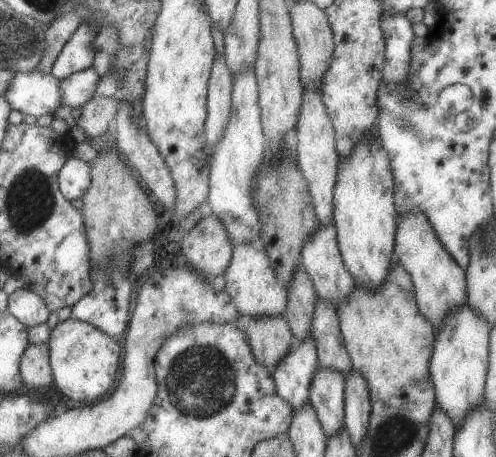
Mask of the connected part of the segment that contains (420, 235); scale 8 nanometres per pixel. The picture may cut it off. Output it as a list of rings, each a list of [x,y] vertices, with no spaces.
[[[405,210],[401,216],[396,214],[394,260],[399,262],[411,279],[415,302],[423,318],[431,322],[434,332],[439,330],[443,318],[463,306],[466,302],[465,271],[443,248],[443,245],[419,210]]]

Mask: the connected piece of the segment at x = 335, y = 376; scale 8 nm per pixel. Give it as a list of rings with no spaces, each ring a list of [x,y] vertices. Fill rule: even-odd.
[[[317,366],[307,398],[326,437],[344,428],[344,375],[341,372]]]

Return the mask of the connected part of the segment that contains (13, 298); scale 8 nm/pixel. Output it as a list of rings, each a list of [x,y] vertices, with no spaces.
[[[25,287],[8,295],[6,310],[26,327],[45,324],[50,313],[43,300]]]

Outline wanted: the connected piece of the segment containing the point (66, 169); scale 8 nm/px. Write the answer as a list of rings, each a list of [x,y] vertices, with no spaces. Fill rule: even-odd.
[[[71,156],[58,172],[58,189],[68,200],[82,198],[90,184],[89,164]]]

